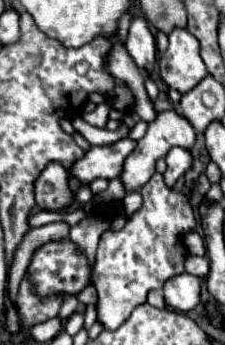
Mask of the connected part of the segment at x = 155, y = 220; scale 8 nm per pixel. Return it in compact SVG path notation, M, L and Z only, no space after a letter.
M160 173L152 175L152 179L140 189L140 195L144 197L144 205L128 219L126 227L122 231L104 231L100 237L96 265L92 271L94 273L92 285L96 287L96 293L98 293L98 305L96 305L98 319L104 323L106 329L120 327L138 305L146 303L148 291L162 289L166 279L184 273L184 259L188 257L188 251L184 245L184 233L196 229L196 215L188 197L184 193L178 193L166 187L164 177Z

